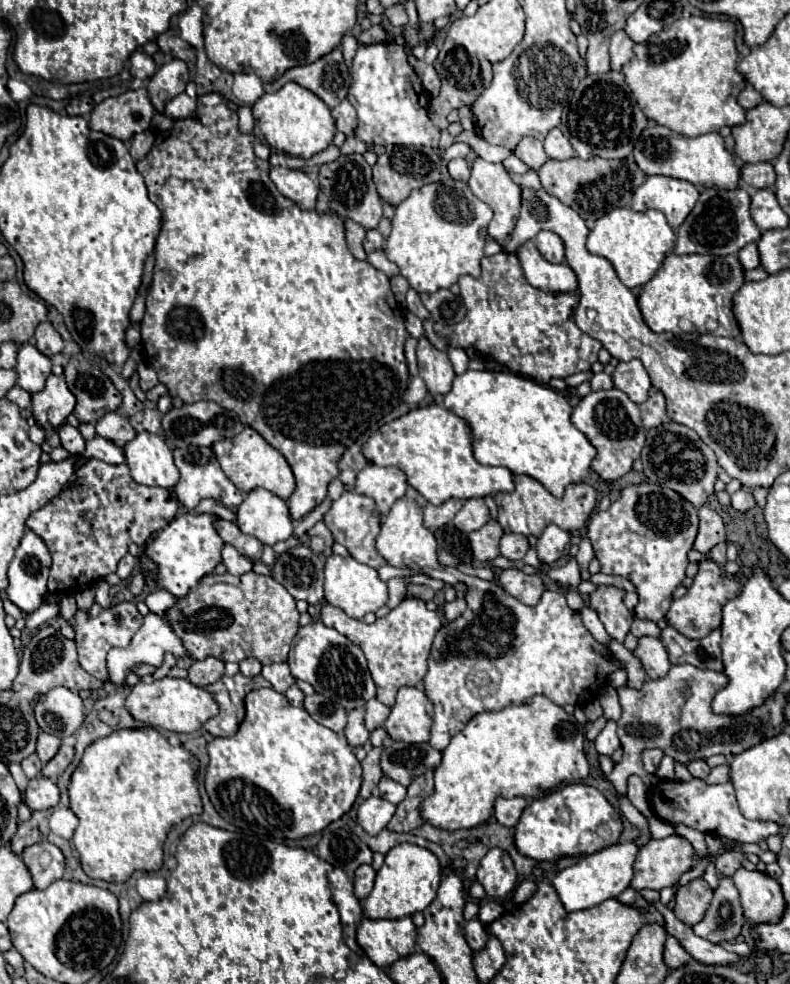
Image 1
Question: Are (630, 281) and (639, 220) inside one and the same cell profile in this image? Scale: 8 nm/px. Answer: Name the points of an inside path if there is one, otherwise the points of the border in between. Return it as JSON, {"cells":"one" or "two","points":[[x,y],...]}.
{"cells":"one","points":[[635,277],[630,250]]}

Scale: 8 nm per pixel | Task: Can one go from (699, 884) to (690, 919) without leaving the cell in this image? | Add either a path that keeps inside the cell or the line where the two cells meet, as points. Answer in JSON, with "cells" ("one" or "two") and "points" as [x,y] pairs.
{"cells":"one","points":[[694,901]]}

